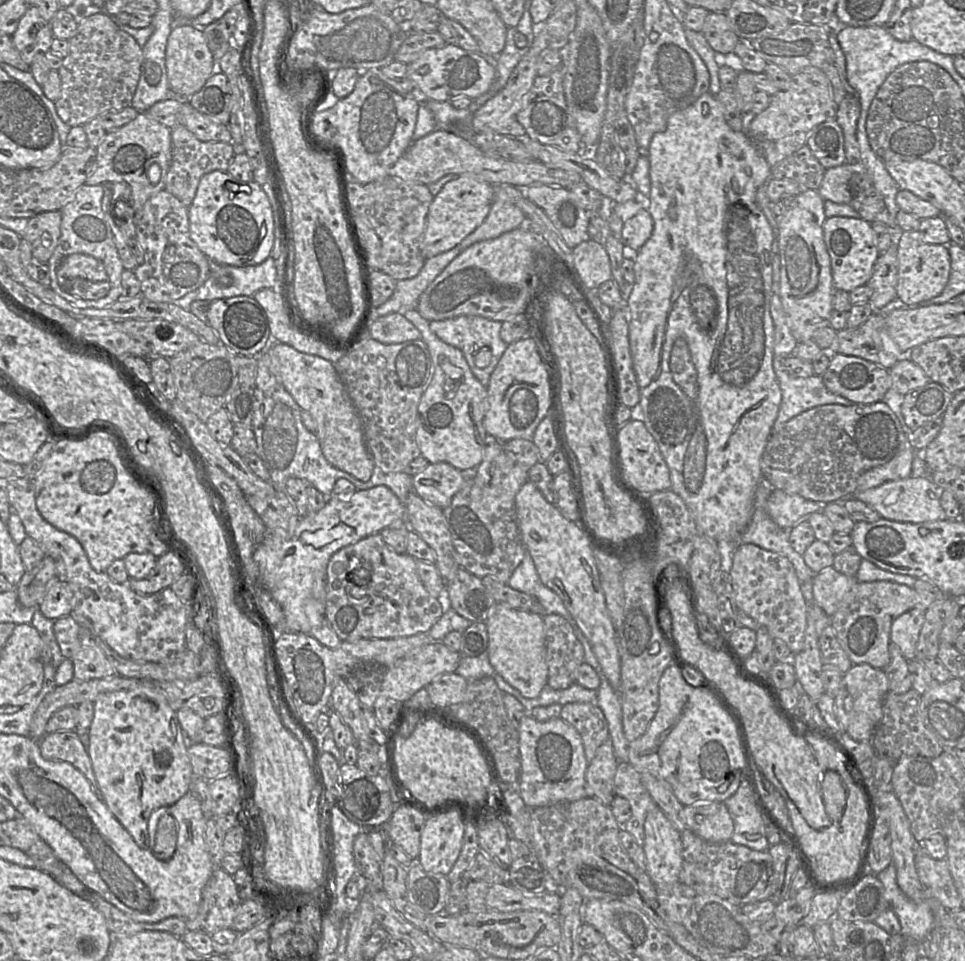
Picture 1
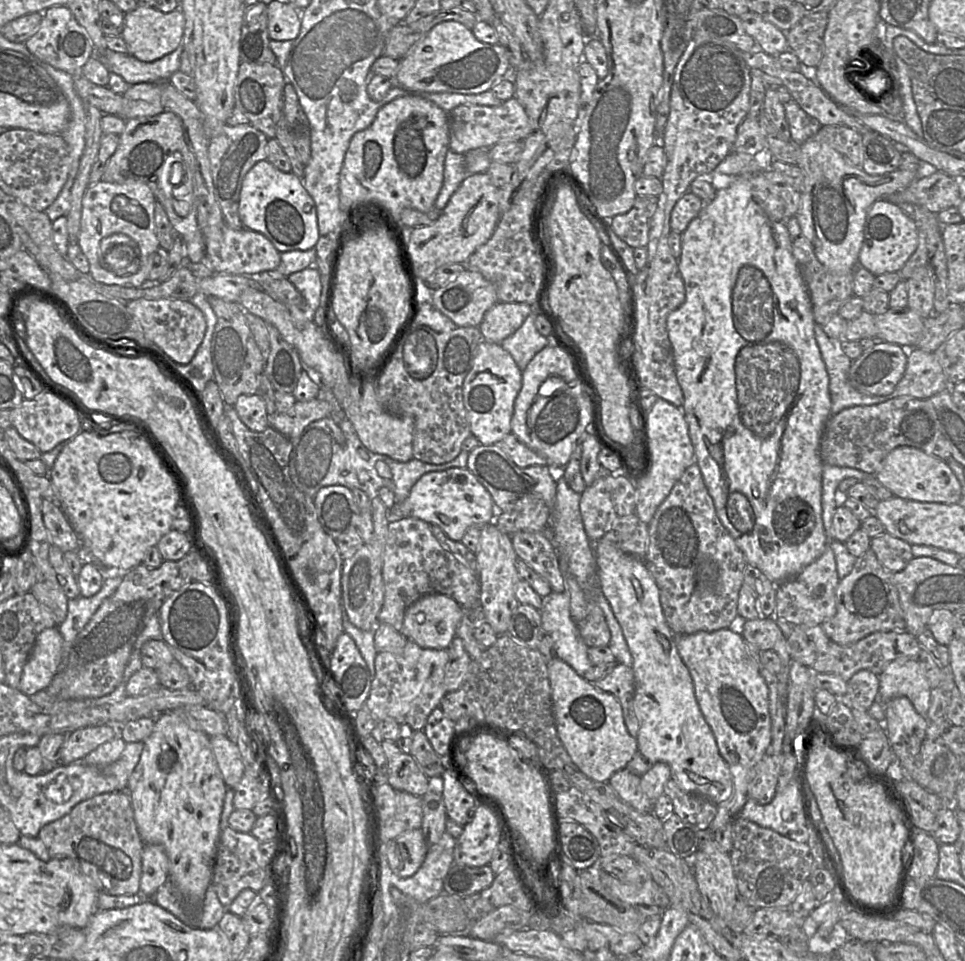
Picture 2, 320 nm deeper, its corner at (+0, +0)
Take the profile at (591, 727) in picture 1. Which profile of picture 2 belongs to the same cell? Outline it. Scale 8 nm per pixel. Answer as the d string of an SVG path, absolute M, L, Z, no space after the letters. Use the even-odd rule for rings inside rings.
M618 664L611 673L596 682L595 686L618 699L622 707L625 726L629 734L636 737L639 722L633 710L635 681L632 667Z

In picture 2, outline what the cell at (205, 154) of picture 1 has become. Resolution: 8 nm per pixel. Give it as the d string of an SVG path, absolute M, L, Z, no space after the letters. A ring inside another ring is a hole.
M224 125L219 134L209 139L208 152L213 181L213 193L218 202L227 226L242 230L244 225L239 216L240 192L245 176L251 168L267 159L268 138L261 131L249 125Z

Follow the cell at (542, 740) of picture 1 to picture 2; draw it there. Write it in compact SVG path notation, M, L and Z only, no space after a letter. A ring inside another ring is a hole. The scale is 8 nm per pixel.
M556 657L548 664L548 674L557 734L563 747L572 762L587 777L597 782L608 782L614 773L625 769L638 752L637 739L629 734L625 726L620 702L614 695L586 681L570 665Z

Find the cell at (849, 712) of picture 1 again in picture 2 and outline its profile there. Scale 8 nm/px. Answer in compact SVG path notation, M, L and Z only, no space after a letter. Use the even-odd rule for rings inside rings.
M898 658L887 665L878 678L879 702L886 704L893 698L905 696L917 713L926 715L932 689L917 659Z

